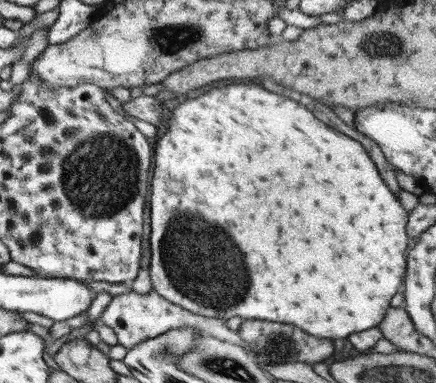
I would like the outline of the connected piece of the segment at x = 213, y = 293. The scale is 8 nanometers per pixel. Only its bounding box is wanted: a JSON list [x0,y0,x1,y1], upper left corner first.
[148,82,409,339]

